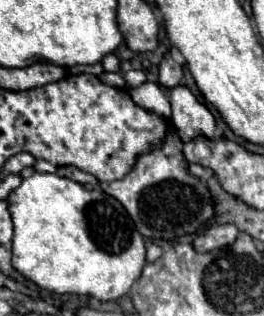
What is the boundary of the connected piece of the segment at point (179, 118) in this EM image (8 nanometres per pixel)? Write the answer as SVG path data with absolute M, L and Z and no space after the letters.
M185 85L169 91L169 103L173 109L173 125L183 143L193 141L195 137L213 139L215 117Z

